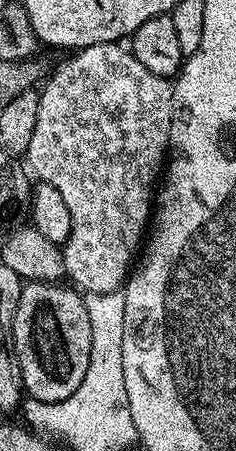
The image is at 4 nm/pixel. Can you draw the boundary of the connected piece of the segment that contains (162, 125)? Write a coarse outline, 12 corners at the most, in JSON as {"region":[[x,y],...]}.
{"region":[[122,43],[47,76],[24,157],[72,215],[65,276],[117,293],[174,91]]}

